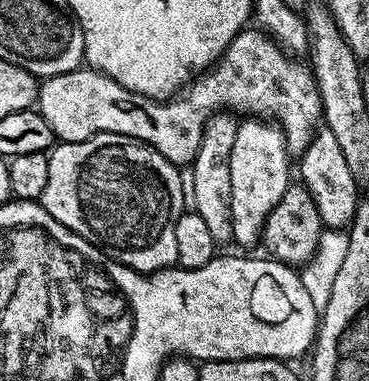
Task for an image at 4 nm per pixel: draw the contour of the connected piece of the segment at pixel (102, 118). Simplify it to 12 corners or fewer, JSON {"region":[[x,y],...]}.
{"region":[[248,26],[167,100],[81,66],[35,107],[57,141],[103,132],[191,165],[227,110],[279,124],[299,158],[316,73]]}

